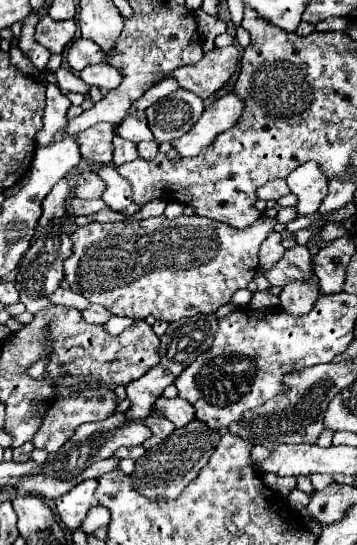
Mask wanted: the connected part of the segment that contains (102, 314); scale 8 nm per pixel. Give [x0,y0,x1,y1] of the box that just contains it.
[82,305,112,323]

